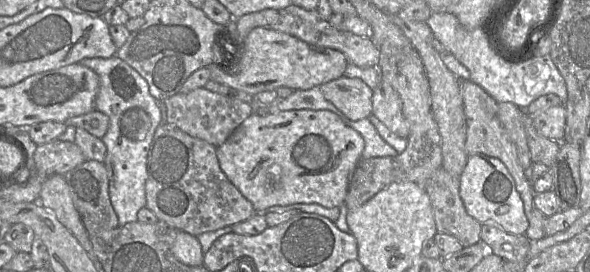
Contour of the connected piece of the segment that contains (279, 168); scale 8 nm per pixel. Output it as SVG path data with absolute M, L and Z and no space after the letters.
M297 109L267 115L252 113L216 149L219 166L229 181L248 199L255 211L290 204L319 204L326 208L345 203L352 174L362 158L364 140L341 118L328 110Z

